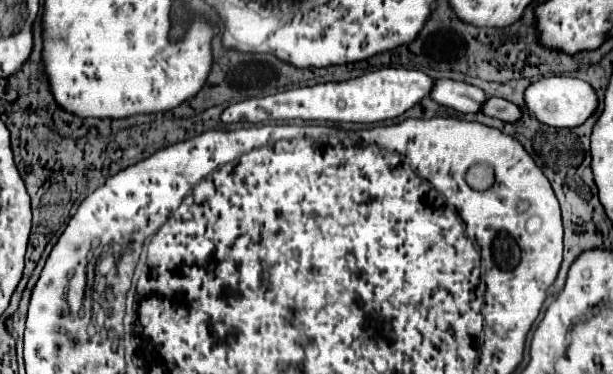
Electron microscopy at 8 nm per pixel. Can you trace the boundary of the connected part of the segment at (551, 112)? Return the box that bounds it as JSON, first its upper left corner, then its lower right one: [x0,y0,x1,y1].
[525,75,597,127]

